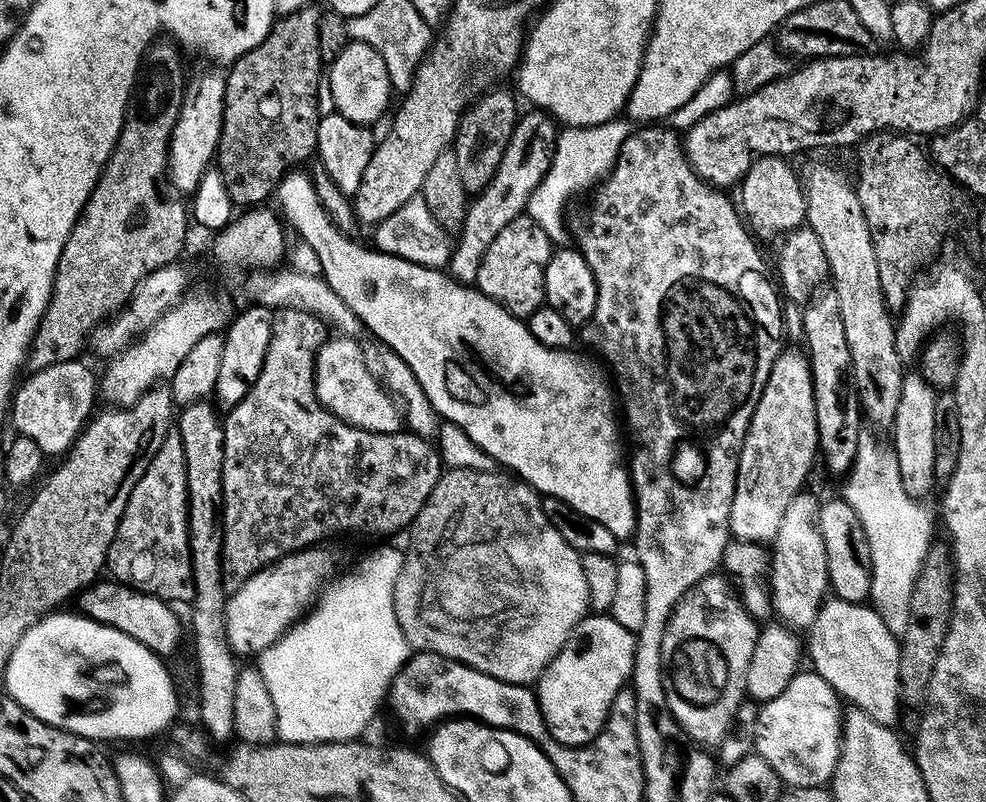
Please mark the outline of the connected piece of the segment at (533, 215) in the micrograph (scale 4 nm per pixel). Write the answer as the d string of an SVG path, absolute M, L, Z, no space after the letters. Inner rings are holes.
M617 118L608 121L607 124L595 124L585 128L565 127L556 138L556 153L550 162L550 170L546 178L530 194L526 214L553 242L553 245L564 246L569 243L568 228L564 225L564 207L572 200L575 192L583 188L595 189L603 181L604 177L611 172L616 165L618 154L622 150L622 142L630 135L629 121L624 118Z

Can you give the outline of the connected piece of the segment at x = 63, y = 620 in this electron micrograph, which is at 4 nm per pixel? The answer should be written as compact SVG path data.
M56 610L47 616L41 617L37 624L25 630L18 646L14 646L14 650L10 654L10 662L2 674L2 680L4 680L5 686L8 687L7 695L10 699L18 702L18 706L22 706L30 714L34 714L34 718L38 718L55 728L84 736L87 740L97 742L105 742L104 740L144 740L147 736L158 735L159 732L165 731L164 733L167 733L177 723L176 684L172 681L167 666L164 665L167 663L155 652L150 651L146 646L142 646L142 642L134 642L134 638L130 638L130 634L122 634L122 630L114 630L110 626L99 624L98 621L91 620L89 616L77 614L75 611L73 611L74 613L64 611L68 610Z

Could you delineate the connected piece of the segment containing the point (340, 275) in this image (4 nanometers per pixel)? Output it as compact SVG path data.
M293 170L282 177L274 193L274 200L280 203L281 209L279 208L279 211L282 213L283 219L287 221L290 228L290 223L292 223L293 230L304 239L303 247L307 251L318 254L320 275L328 283L330 290L334 290L334 294L338 294L338 298L342 298L342 302L346 302L346 306L350 306L350 310L354 310L354 314L360 320L361 325L365 329L369 328L384 343L383 347L387 351L398 354L398 358L402 358L402 362L406 362L406 366L410 366L414 378L418 378L426 398L432 403L432 409L436 411L437 417L443 418L447 423L459 426L468 435L470 442L474 442L482 451L490 454L490 458L494 458L497 465L503 466L509 473L515 474L519 479L531 484L537 492L544 496L553 496L559 500L565 500L570 506L574 506L574 510L586 514L586 518L594 518L598 522L602 522L602 526L606 526L606 530L610 530L610 534L614 534L617 541L624 542L627 536L629 539L635 533L636 502L632 495L630 468L626 463L625 449L624 452L620 449L622 428L618 423L618 408L614 403L614 388L607 375L604 377L586 357L575 356L575 351L542 346L542 342L538 342L538 338L534 338L534 334L530 334L527 323L521 317L511 316L503 304L491 300L489 296L482 294L475 287L460 284L453 280L447 271L427 268L424 265L406 261L404 258L395 257L394 254L377 251L375 247L369 246L367 248L366 245L352 240L356 238L350 238L349 233L338 230L338 226L334 226L330 222L318 194L314 190L311 175L307 171Z

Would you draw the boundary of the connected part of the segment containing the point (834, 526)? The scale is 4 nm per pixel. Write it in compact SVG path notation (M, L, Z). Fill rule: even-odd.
M843 498L824 500L820 506L818 526L822 534L822 542L826 546L826 566L828 567L828 586L831 595L837 600L845 600L851 604L863 604L872 595L872 559L870 558L870 542L866 542L866 530L862 530L862 522L858 514Z

